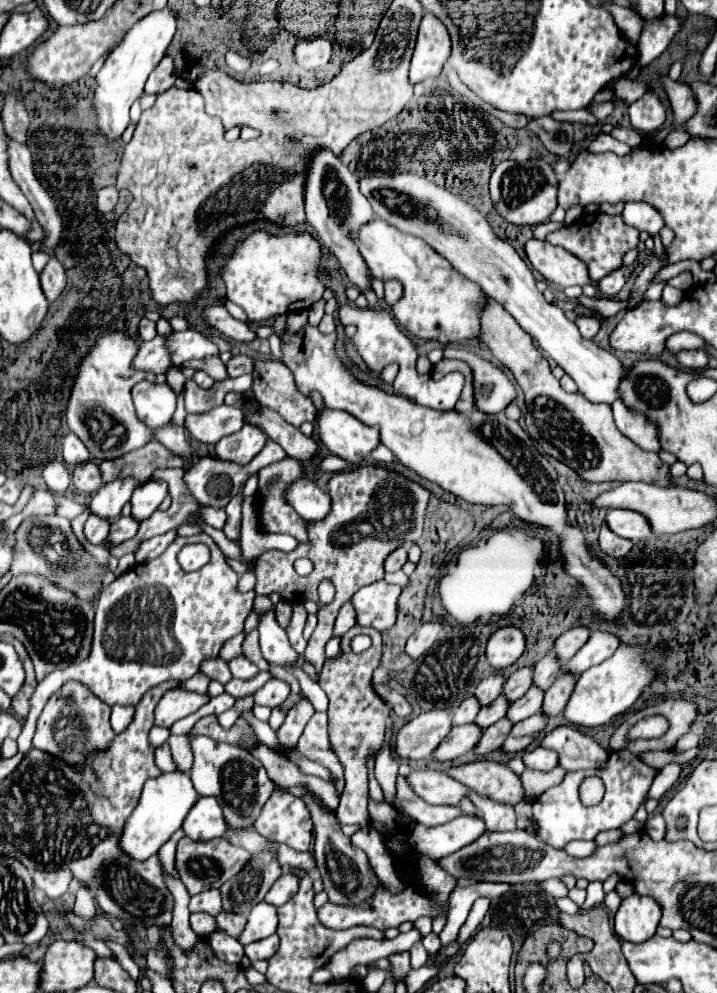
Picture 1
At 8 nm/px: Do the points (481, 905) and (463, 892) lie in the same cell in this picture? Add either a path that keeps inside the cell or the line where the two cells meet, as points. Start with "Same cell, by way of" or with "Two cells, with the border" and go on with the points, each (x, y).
Two cells, with the border (457, 935), (465, 924), (475, 901), (480, 898), (489, 898), (490, 901)

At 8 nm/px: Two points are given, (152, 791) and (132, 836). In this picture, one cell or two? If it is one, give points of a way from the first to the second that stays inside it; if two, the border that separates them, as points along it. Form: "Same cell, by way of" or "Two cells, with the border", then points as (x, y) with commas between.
Same cell, by way of (146, 814)

